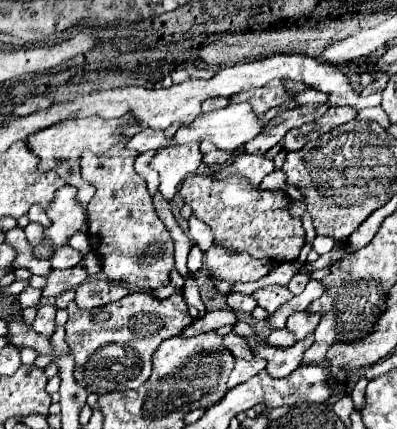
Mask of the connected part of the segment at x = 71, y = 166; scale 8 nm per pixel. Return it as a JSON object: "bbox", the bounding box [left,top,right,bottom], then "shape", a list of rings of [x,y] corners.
{"bbox":[26,116,136,212],"shape":[[[100,116],[76,118],[76,120],[70,120],[70,122],[60,122],[60,126],[50,126],[48,130],[42,130],[40,134],[32,134],[32,138],[28,138],[26,144],[40,158],[38,168],[42,172],[54,170],[54,172],[58,172],[60,178],[66,180],[68,186],[74,186],[78,190],[76,202],[82,204],[84,206],[84,212],[86,212],[86,204],[94,196],[94,188],[86,180],[82,180],[80,170],[78,170],[78,160],[80,160],[82,150],[92,150],[92,152],[98,152],[98,154],[110,150],[114,146],[114,134],[116,134],[116,130],[122,124],[132,124],[132,122],[136,122],[136,120],[134,118],[106,120],[106,118],[100,118]]]}

